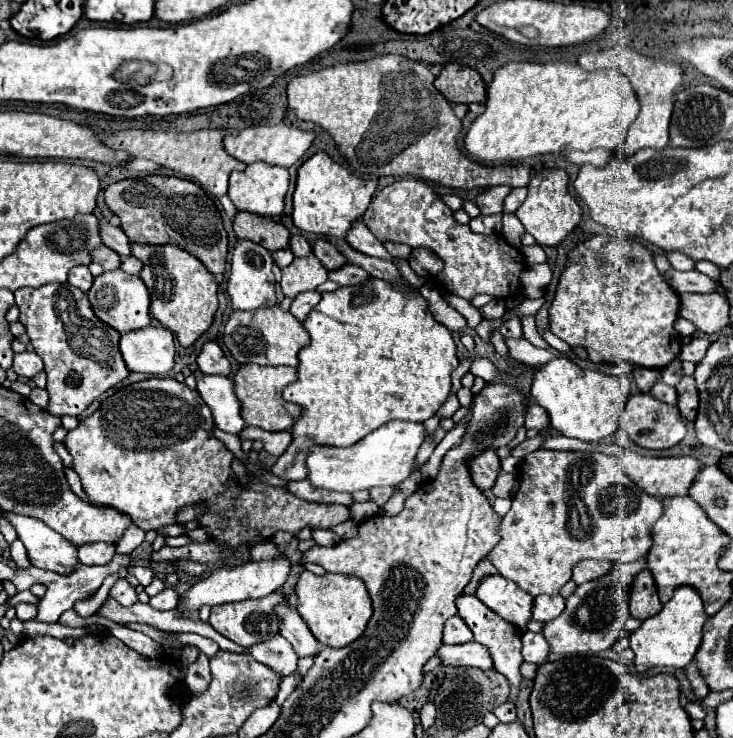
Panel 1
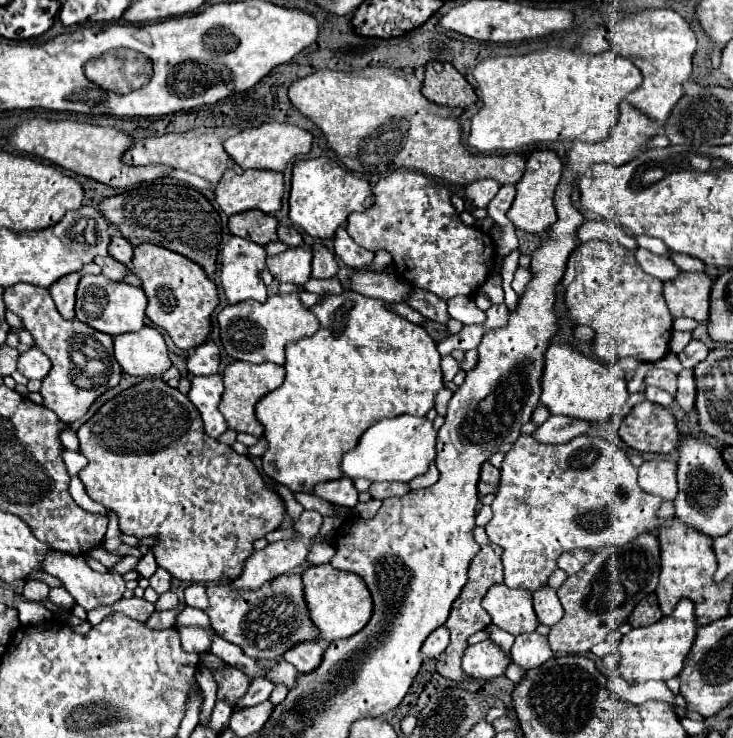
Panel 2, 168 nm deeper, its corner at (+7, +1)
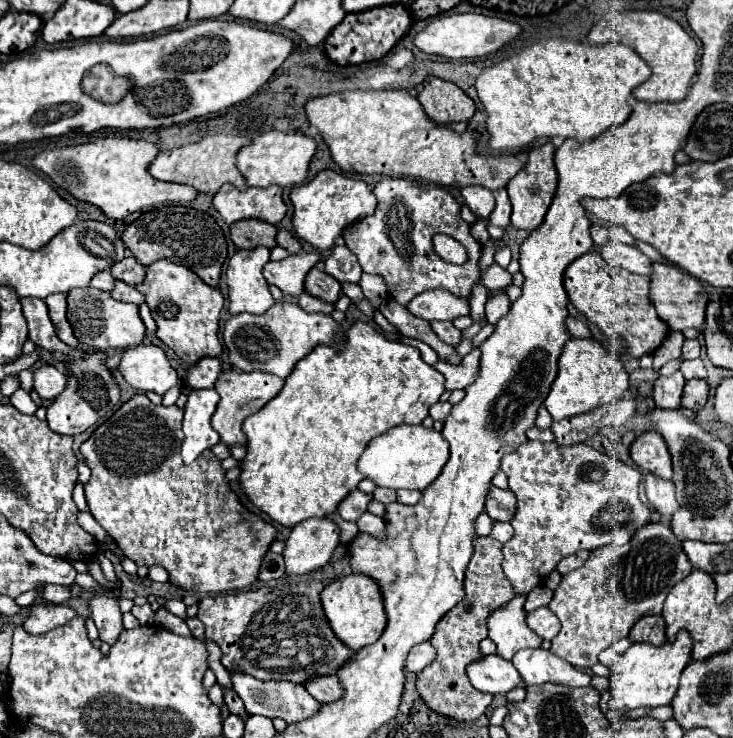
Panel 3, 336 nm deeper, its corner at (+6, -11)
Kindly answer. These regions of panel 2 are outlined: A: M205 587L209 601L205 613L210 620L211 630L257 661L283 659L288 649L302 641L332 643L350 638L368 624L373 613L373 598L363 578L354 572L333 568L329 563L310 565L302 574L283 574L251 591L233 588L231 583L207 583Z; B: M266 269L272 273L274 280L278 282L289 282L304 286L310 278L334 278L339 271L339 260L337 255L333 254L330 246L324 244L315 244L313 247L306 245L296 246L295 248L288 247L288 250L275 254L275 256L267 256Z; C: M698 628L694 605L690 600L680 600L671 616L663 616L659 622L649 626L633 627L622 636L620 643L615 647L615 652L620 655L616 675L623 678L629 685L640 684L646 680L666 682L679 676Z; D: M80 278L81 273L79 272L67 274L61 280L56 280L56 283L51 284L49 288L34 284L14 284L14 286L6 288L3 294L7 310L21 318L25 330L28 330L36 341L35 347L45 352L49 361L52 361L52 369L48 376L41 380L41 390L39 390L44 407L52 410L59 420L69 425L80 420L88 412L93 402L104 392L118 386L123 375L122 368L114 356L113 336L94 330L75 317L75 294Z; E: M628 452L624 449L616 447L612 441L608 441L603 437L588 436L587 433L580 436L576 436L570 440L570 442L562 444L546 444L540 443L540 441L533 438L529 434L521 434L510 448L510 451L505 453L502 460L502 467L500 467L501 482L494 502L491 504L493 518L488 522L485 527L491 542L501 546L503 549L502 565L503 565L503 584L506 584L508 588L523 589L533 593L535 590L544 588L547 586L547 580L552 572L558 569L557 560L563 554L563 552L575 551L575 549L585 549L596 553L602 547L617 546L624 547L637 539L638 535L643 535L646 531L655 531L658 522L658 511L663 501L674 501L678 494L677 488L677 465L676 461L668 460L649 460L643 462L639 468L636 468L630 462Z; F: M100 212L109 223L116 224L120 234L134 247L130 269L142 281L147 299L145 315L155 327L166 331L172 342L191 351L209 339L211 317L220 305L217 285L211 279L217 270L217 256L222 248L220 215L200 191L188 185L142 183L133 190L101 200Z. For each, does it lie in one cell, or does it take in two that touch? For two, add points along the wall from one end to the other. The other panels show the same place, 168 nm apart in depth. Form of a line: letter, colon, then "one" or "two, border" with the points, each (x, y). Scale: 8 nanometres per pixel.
A: two, border (301, 574), (308, 614), (323, 640)
B: two, border (313, 247), (310, 262), (311, 277)
C: one
D: two, border (49, 288), (49, 295), (59, 315), (65, 319), (75, 317)
E: two, border (637, 468), (638, 486), (663, 500)
F: two, border (134, 247), (140, 243), (148, 242), (176, 251), (194, 261), (210, 279)

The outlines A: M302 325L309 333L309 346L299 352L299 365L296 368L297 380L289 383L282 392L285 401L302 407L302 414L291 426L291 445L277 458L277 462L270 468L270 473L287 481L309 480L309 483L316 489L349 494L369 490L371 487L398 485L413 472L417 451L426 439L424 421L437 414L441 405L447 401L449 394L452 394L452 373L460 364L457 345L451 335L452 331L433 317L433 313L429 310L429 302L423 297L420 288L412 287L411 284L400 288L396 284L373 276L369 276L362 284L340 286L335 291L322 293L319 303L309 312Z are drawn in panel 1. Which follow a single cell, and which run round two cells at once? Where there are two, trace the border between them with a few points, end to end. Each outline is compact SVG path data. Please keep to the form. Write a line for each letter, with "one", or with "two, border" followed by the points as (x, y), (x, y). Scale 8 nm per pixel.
A: two, border (422, 423), (394, 419), (380, 424), (348, 446), (314, 444), (303, 459), (306, 478)

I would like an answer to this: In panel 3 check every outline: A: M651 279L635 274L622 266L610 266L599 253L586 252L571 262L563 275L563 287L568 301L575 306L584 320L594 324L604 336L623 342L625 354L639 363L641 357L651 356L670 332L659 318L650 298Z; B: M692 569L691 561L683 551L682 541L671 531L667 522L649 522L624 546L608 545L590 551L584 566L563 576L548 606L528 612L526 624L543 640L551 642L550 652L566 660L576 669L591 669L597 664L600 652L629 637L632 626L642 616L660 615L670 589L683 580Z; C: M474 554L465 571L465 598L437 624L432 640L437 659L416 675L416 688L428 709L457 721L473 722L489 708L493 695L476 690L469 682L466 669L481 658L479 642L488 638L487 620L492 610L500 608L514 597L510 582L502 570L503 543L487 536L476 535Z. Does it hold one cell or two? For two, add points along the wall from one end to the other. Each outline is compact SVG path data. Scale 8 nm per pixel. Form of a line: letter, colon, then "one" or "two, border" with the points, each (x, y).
A: one
B: two, border (548, 606), (560, 623), (559, 631), (550, 641)
C: one

